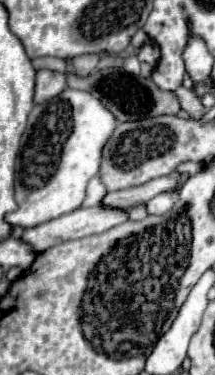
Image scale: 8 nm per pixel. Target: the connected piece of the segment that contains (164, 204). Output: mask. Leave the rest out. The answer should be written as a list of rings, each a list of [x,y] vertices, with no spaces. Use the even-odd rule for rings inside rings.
[[[169,191],[169,193],[161,193],[157,197],[153,197],[145,207],[151,215],[165,215],[169,211],[173,211],[177,205],[177,191]]]

